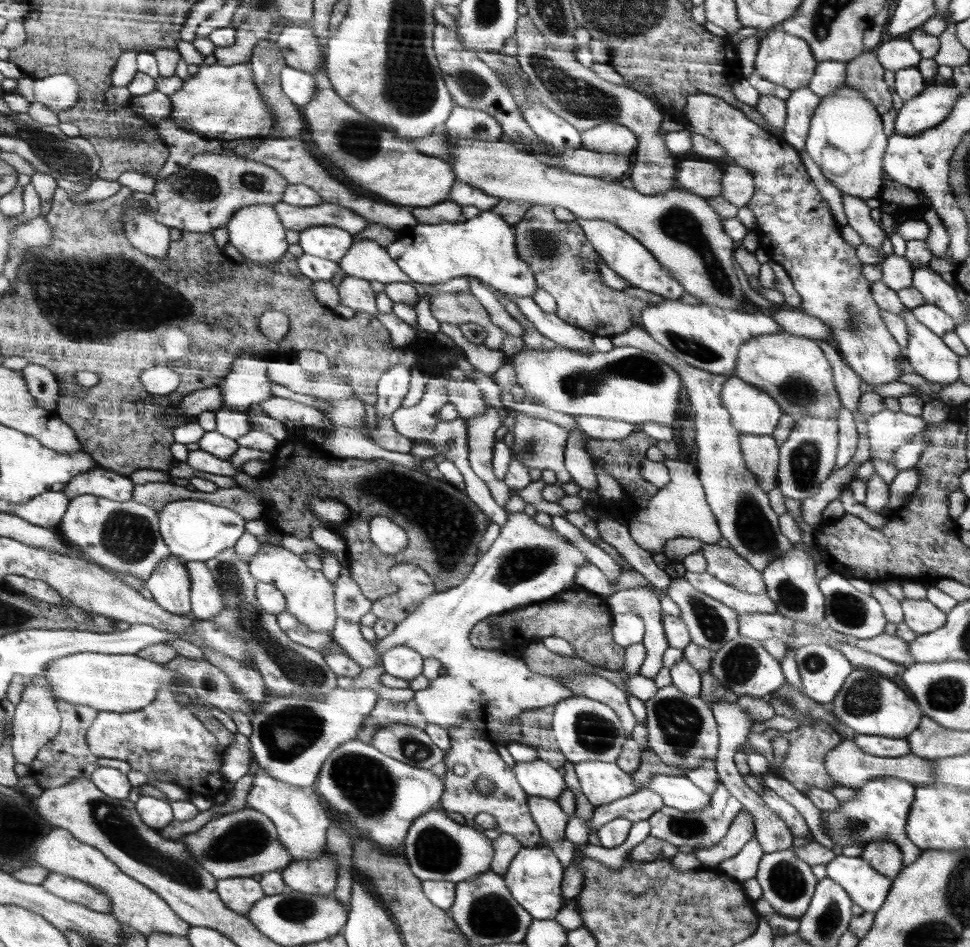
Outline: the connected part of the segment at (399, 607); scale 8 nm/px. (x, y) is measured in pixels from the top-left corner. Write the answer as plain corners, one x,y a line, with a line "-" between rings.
396,564
390,568
388,576
399,590
373,600
369,612
394,624
400,624
404,618
408,618
414,610
418,610
420,602
436,591
426,571
413,564

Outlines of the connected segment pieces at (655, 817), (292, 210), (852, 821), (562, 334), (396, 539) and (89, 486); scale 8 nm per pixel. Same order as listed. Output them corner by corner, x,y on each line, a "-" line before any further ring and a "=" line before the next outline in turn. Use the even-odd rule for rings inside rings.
720,780
711,794
711,804
705,806
702,810
695,812
684,812
678,808
664,805
648,817
649,835
666,840
674,846
692,846
700,848
702,852
708,847
714,846
730,828
731,822
736,815
743,809
742,803
724,786
=
278,202
275,205
282,223
288,230
304,230
310,226
337,226
343,227
350,234
362,232
372,224
364,217
336,204
322,202
318,206
292,206
286,202
=
880,777
872,781
868,781
867,784
862,785
860,788
856,788
858,795
850,801
840,801
840,809
836,811
824,811
821,810
821,819
823,825
827,828
827,833
830,835
833,844
840,846
865,844
871,842
878,842
882,840
896,843
903,851
903,862
910,866
921,855
923,850
918,848
908,837
906,829
906,818
909,817
911,812
911,806
915,802
916,790
912,786
911,782
906,779
899,779
896,777
=
482,283
490,293
503,294
514,301
520,312
534,324
534,328
553,340
558,347
567,348
571,351
579,353
594,352
592,334
576,325
567,323
565,320
558,318
555,313
544,312
535,302
535,299
530,296
514,296
513,294
500,293
494,287
=
374,516
370,520
370,538
383,553
397,553
408,546
406,531
386,516
=
100,466
96,470
90,470
89,473
79,474
73,478
63,491
72,501
86,494
95,494
126,502
134,499
136,487
137,484
130,476

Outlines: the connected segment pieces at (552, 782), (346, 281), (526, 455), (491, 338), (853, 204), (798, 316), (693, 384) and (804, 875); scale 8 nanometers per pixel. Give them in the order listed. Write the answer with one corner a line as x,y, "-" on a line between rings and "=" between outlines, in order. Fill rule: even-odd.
542,760
516,762
513,770
519,785
532,796
556,800
566,787
566,777
=
345,276
338,287
339,301
358,312
377,316
376,294
372,291
371,282
354,276
=
514,411
514,420
516,421
512,429
514,444
506,449
509,452
510,458
525,464
530,469
539,468
541,471
554,470
558,484
568,482
572,479
570,473
565,469
564,448
566,448
568,431
561,428
561,426
548,422
548,420
528,418
526,414
519,411
=
470,292
429,293
428,315
435,322
461,325
468,322
479,324
487,330
485,347
501,350
505,333
493,322
487,308
=
841,193
841,196
848,225
858,232
860,238
862,238
862,244
871,246
879,252
878,263
882,264
886,257
882,250
882,242
886,240
888,234
883,231
880,224
871,218
871,209
867,206
866,201
846,193
=
779,307
772,312
776,322
783,328
781,332
789,332
796,336
811,339
827,339
830,341
831,328
819,318
800,310
781,310
=
634,318
632,321
634,324
626,333
610,336
613,346
633,346
656,354
683,378
694,411
697,471
705,492
705,500
718,521
721,535
728,540
731,548
762,572
775,558
791,552
795,545
783,535
779,526
779,514
770,508
769,496
759,485
755,474
747,469
743,459
739,442
741,432
732,426
728,409
721,399
721,390
730,376
690,366
658,344
=
792,847
764,855
759,862
759,870
754,879
760,883
763,890
762,898
770,904
770,907
784,916
797,918
808,910
819,881
811,866
798,858

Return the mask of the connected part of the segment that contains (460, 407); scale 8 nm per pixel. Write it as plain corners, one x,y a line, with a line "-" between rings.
446,376
445,389
449,402
456,405
459,417
461,419
474,418
474,416
482,416
488,408
488,404
484,401
482,392
474,381
466,379
458,382

